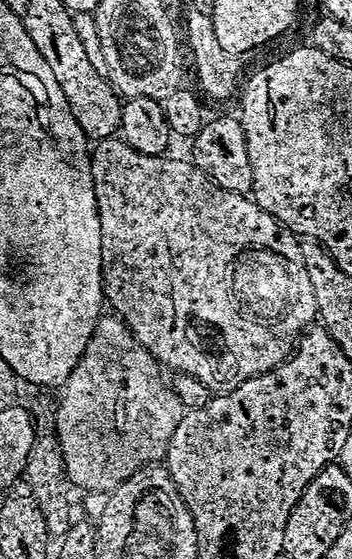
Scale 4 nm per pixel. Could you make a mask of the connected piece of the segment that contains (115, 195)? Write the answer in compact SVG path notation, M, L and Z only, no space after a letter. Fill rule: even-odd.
M115 135L99 140L93 146L90 154L90 166L92 167L92 183L96 191L96 207L100 215L100 247L102 248L102 296L105 304L110 305L115 314L125 323L130 334L151 353L160 351L158 343L160 337L174 337L174 339L184 339L184 341L174 341L174 343L190 343L192 345L192 376L200 379L204 387L208 387L211 394L217 395L227 393L240 383L252 379L256 375L266 373L270 369L275 369L282 361L286 360L294 351L299 337L315 324L318 316L316 307L316 295L312 295L312 282L308 279L308 271L304 271L304 255L299 238L291 229L284 229L268 211L264 211L245 193L233 193L224 191L216 187L195 167L193 160L177 161L171 155L144 155L136 151L133 147L123 141L121 136ZM196 315L198 315L198 325L202 319L202 325L208 331L204 337L218 337L218 347L214 345L212 339L204 339L196 329Z

